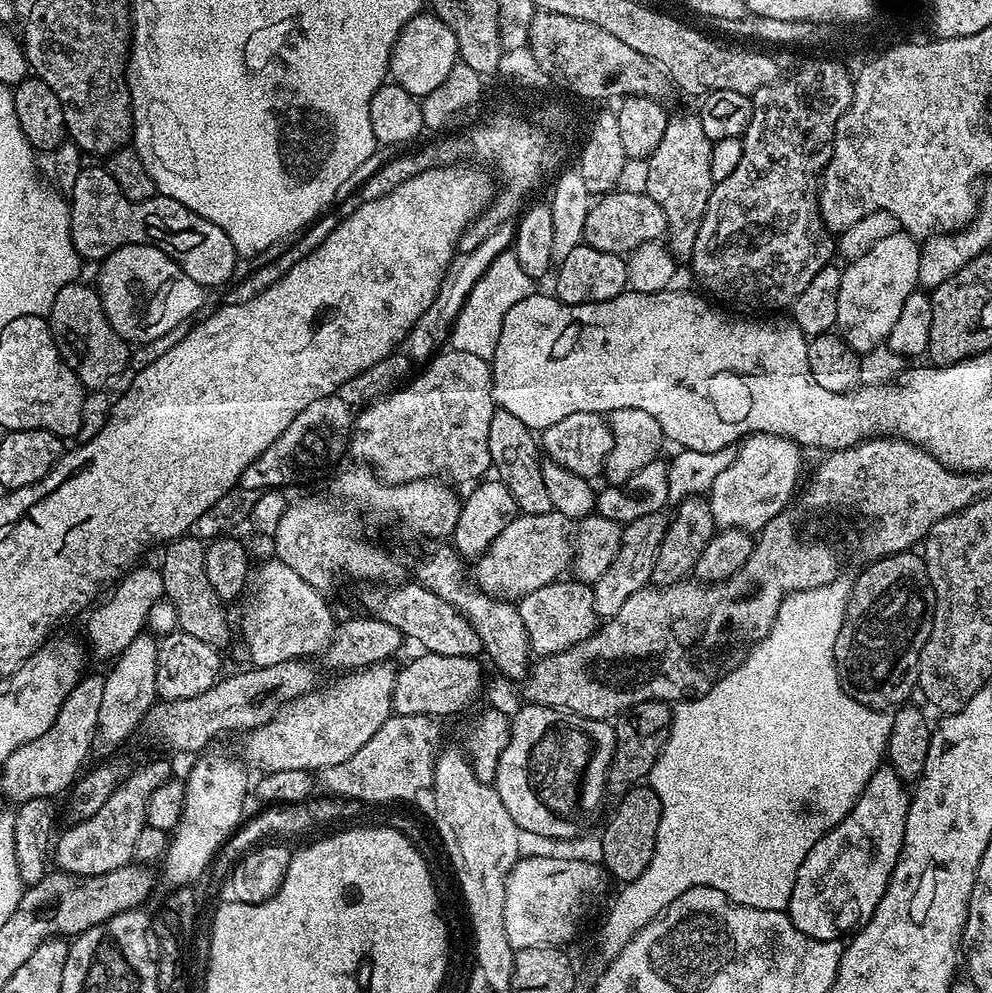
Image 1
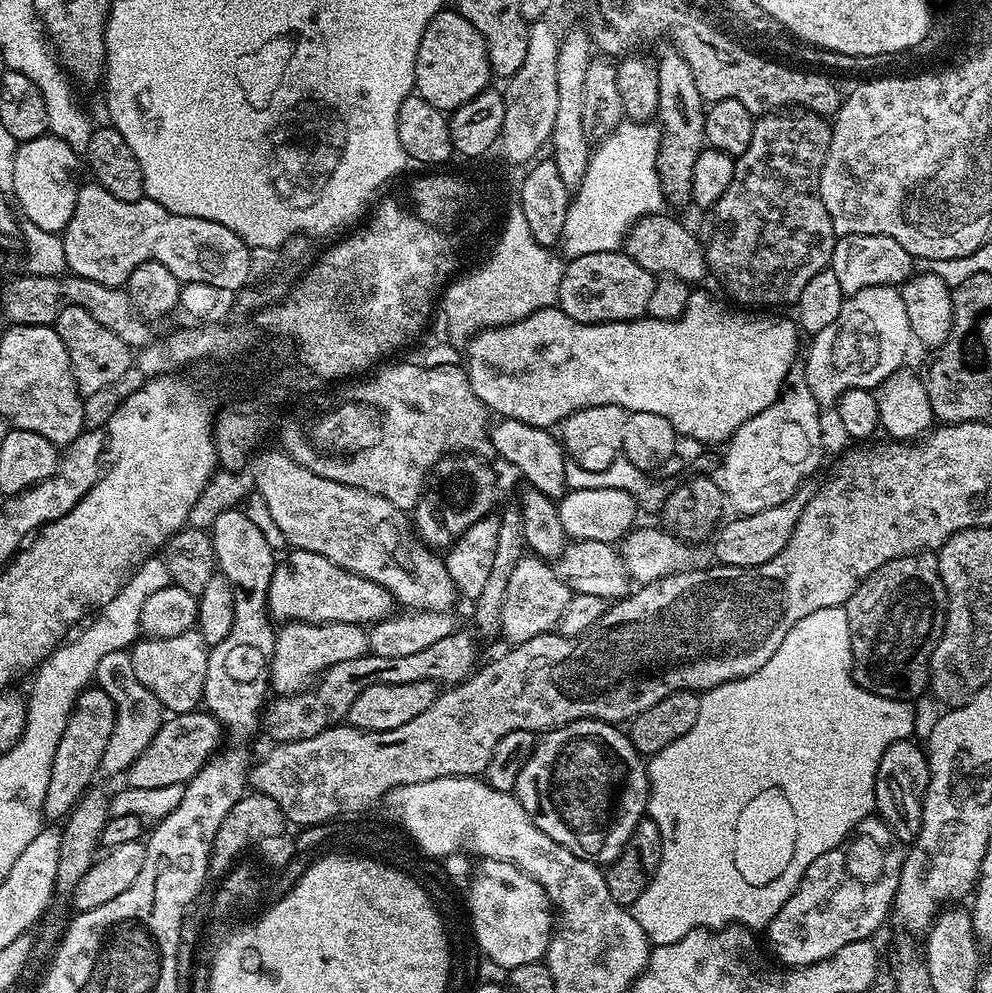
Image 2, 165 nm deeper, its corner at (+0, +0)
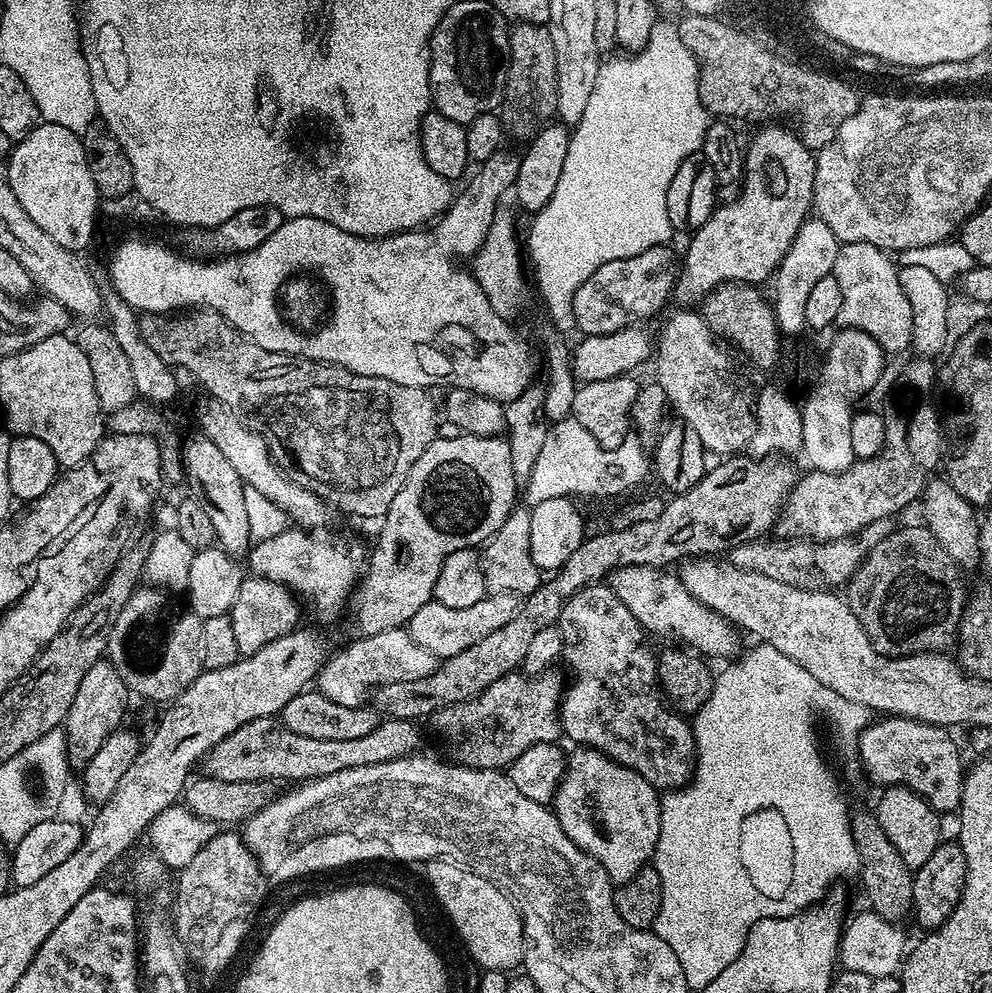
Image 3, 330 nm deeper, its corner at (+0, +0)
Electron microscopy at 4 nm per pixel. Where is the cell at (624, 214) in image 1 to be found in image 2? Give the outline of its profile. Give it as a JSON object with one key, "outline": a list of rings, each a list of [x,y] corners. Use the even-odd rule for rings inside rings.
{"outline":[[[669,214],[644,216],[636,221],[624,238],[623,251],[628,253],[638,266],[660,276],[673,276],[684,280],[689,286],[696,286],[708,272],[708,263],[704,261],[704,245],[684,224],[679,224]]]}

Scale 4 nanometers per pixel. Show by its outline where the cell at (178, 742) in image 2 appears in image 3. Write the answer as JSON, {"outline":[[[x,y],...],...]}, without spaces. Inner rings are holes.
{"outline":[[[254,718],[246,726],[238,726],[234,734],[222,738],[202,761],[203,775],[222,782],[307,782],[338,774],[338,770],[354,770],[354,766],[374,766],[378,762],[394,762],[413,755],[420,744],[421,725],[414,720],[381,719],[380,725],[363,738],[305,738],[294,734],[279,719]]]}

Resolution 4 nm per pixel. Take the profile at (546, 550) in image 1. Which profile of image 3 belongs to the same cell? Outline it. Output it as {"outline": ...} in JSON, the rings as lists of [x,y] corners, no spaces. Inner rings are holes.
{"outline":[[[622,566],[612,573],[610,587],[618,598],[622,598],[622,606],[626,606],[626,610],[630,610],[630,614],[634,614],[634,618],[638,618],[640,625],[649,633],[677,636],[681,645],[705,658],[735,657],[741,651],[741,633],[726,618],[698,602],[698,598],[686,590],[675,571],[650,566]]]}

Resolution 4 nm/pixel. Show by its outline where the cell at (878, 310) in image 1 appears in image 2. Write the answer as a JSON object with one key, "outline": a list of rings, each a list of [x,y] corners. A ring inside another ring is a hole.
{"outline":[[[890,284],[851,293],[842,310],[838,310],[838,318],[811,340],[802,380],[820,406],[835,405],[838,397],[851,388],[874,390],[890,374],[905,367],[904,355],[914,344],[910,318],[906,318],[906,302],[902,302],[900,288]]]}

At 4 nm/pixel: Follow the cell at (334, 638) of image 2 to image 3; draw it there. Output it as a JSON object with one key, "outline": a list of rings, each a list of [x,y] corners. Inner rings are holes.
{"outline":[[[407,627],[382,630],[382,634],[352,638],[349,641],[341,652],[333,656],[331,653],[325,659],[314,681],[322,695],[330,698],[330,702],[339,702],[341,706],[361,707],[373,690],[390,682],[424,678],[435,670],[438,663],[437,656],[410,638]]]}

